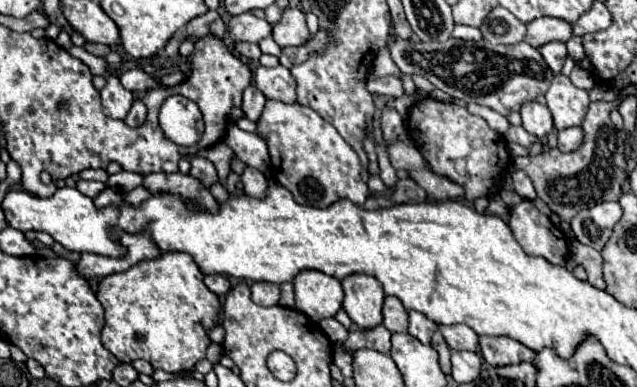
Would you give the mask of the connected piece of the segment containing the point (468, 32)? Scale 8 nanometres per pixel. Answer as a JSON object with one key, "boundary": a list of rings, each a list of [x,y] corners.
{"boundary":[[[456,25],[452,31],[452,37],[464,39],[464,41],[480,41],[480,29],[478,27],[468,27],[468,25]]]}

